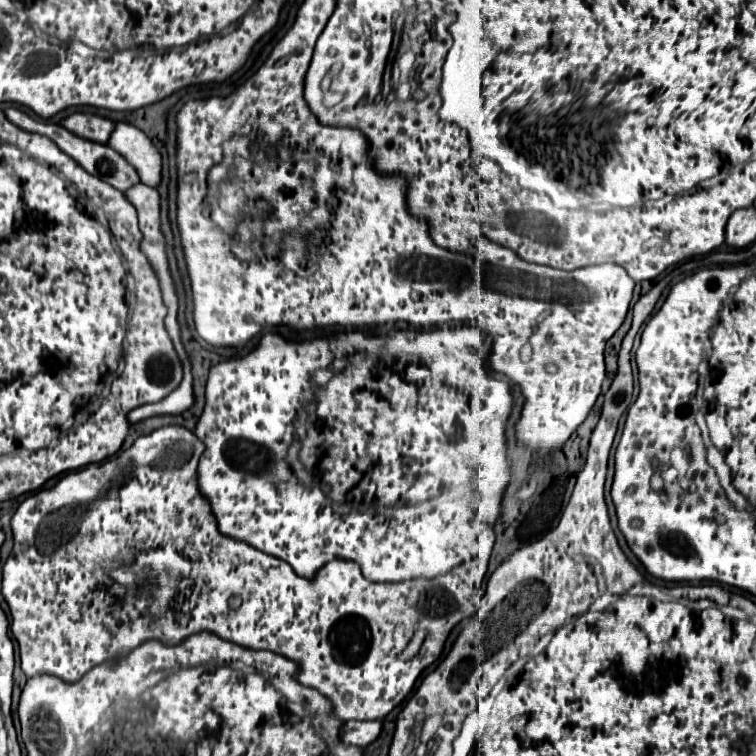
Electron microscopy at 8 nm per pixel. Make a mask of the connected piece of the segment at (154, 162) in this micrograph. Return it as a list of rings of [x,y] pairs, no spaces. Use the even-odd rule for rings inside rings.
[[[119,122],[109,138],[109,146],[113,146],[121,156],[133,164],[141,176],[141,182],[147,186],[157,186],[161,182],[163,160],[157,146],[135,126]]]

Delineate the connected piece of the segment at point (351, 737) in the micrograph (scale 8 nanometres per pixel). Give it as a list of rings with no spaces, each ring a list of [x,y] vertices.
[[[375,720],[375,722],[345,722],[343,730],[341,730],[341,738],[347,744],[355,744],[355,746],[367,746],[373,740],[377,740],[377,736],[381,734],[383,722]]]

